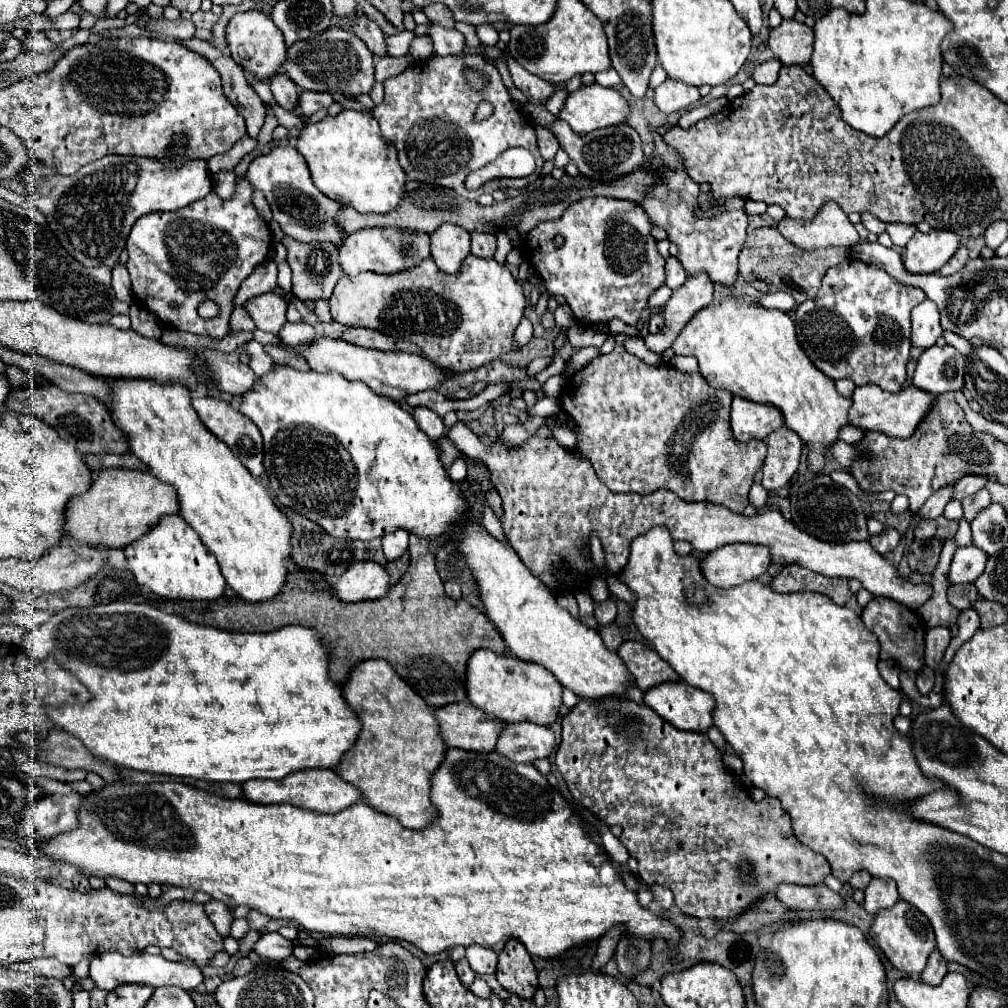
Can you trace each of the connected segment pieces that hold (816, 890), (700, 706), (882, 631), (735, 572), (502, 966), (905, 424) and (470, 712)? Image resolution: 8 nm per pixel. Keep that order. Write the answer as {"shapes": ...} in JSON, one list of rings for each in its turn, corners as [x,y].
{"shapes":[[[[782,883],[774,895],[788,909],[840,909],[844,903],[840,893],[830,891],[826,885]]],[[[668,681],[650,687],[644,693],[644,703],[670,725],[676,725],[676,729],[706,733],[712,725],[712,695],[684,681]]],[[[874,597],[862,609],[862,621],[868,631],[872,631],[880,641],[880,659],[890,661],[896,659],[904,671],[920,671],[924,667],[924,639],[922,639],[922,619],[916,611],[886,599]]],[[[734,543],[708,553],[702,559],[702,573],[714,587],[728,589],[762,577],[770,563],[770,547]]],[[[510,939],[504,945],[504,949],[498,953],[496,979],[506,991],[522,999],[532,999],[538,987],[536,967],[532,965],[528,951],[518,939]]],[[[868,383],[864,387],[856,387],[852,395],[852,407],[848,411],[848,423],[864,431],[884,433],[890,439],[908,439],[914,433],[916,425],[924,419],[924,415],[932,407],[932,401],[934,397],[930,393],[924,393],[914,385],[908,385],[908,389],[900,393],[888,393],[882,391],[878,385]]],[[[452,703],[434,707],[434,717],[440,727],[440,737],[446,747],[486,753],[494,751],[496,733],[504,727],[500,719],[480,713],[468,703]]]]}

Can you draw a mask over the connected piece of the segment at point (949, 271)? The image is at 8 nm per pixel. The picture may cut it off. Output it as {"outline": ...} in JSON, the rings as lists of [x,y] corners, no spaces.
{"outline":[[[962,245],[954,255],[952,255],[952,259],[946,263],[946,265],[942,265],[942,269],[938,271],[940,275],[954,275],[954,273],[958,273],[964,265],[966,265],[966,261],[968,261],[968,249]]]}

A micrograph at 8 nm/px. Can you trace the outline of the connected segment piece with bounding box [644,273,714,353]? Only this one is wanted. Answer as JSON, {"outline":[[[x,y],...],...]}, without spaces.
{"outline":[[[708,273],[690,275],[680,289],[672,291],[672,297],[664,309],[666,325],[660,333],[644,337],[646,347],[652,349],[654,353],[666,351],[678,337],[680,329],[694,317],[694,313],[712,303],[712,293],[714,293],[714,283],[708,277]]]}

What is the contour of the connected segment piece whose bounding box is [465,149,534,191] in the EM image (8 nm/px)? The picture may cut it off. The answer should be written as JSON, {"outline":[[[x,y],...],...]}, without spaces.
{"outline":[[[508,149],[486,167],[466,177],[466,189],[476,190],[494,177],[526,177],[534,171],[534,157],[526,149]]]}

